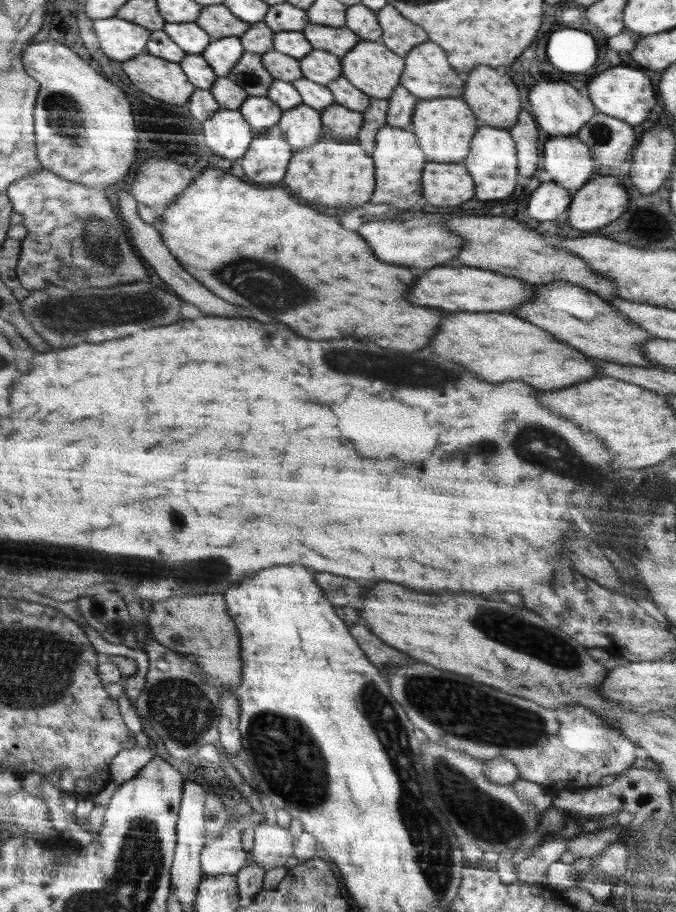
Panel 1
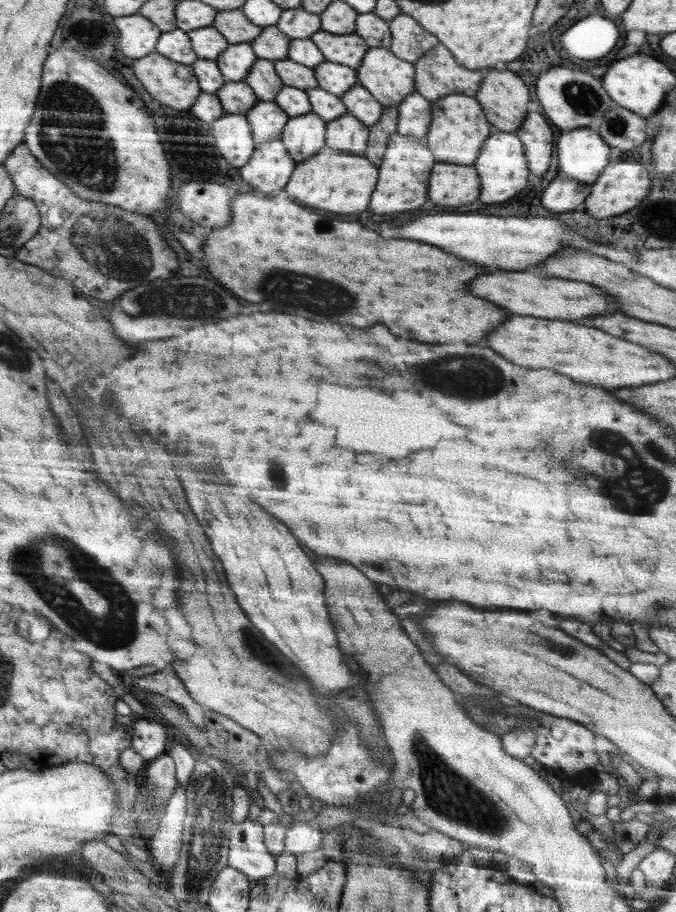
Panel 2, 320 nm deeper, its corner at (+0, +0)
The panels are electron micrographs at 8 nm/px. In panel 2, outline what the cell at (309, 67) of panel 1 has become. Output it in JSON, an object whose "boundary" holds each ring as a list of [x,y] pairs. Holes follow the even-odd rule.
{"boundary":[[[325,60],[314,69],[315,76],[318,78],[318,86],[336,96],[340,97],[358,84],[358,72],[348,65],[334,64],[330,60]]]}

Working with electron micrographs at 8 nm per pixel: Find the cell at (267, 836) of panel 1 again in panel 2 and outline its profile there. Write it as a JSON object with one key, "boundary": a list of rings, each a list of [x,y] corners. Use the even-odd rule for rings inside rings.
{"boundary":[[[298,821],[286,828],[285,850],[292,854],[302,855],[322,848],[321,832],[316,822]]]}

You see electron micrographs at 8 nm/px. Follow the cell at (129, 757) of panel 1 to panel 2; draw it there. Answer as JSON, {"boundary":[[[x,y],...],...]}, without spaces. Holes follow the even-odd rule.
{"boundary":[[[139,718],[132,727],[132,748],[146,763],[152,762],[164,754],[166,748],[166,726]]]}

